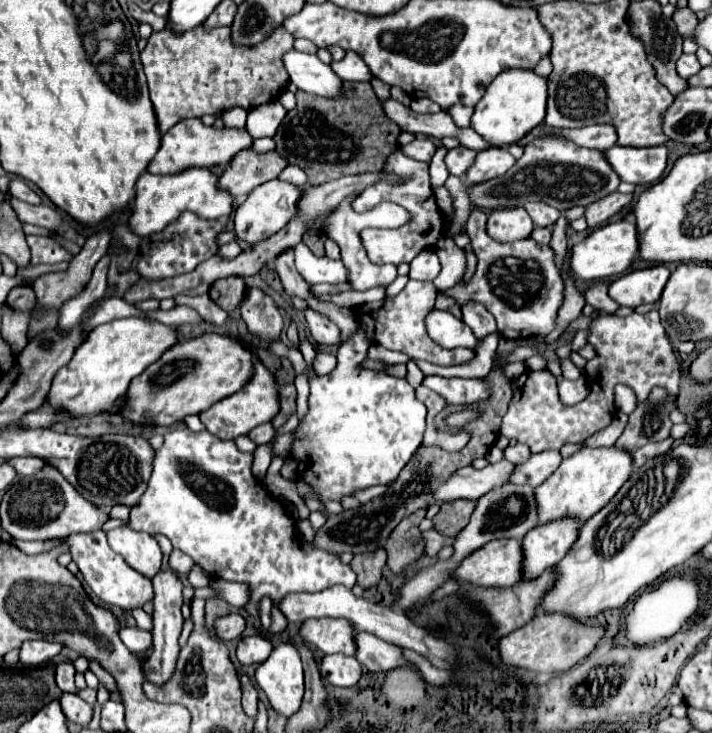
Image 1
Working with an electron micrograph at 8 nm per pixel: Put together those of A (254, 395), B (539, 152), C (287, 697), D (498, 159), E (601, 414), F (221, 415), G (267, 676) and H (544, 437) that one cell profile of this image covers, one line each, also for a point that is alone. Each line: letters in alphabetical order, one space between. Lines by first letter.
A F
B
C G
D
E H

